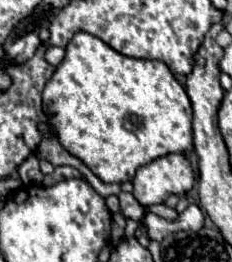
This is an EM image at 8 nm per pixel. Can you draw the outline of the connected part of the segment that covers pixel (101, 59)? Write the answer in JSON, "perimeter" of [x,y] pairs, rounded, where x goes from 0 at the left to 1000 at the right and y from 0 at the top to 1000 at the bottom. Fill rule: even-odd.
{"perimeter":[[[332,122],[297,153],[280,221],[237,260],[220,305],[194,321],[185,420],[203,427],[272,565],[341,603],[453,702],[547,695],[582,672],[591,641],[659,618],[668,603],[737,580],[806,588],[832,565],[823,382],[720,244],[694,229],[530,214],[384,122]]]}

